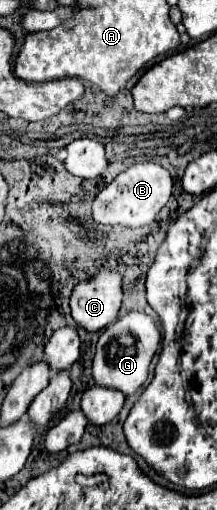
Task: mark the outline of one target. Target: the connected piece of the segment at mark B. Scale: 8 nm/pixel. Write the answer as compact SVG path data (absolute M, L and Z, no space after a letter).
M155 162L133 164L129 170L121 172L95 196L91 204L93 220L105 226L125 226L125 228L139 228L151 224L159 214L159 210L171 198L171 192L173 192L173 178L165 168L161 168Z

